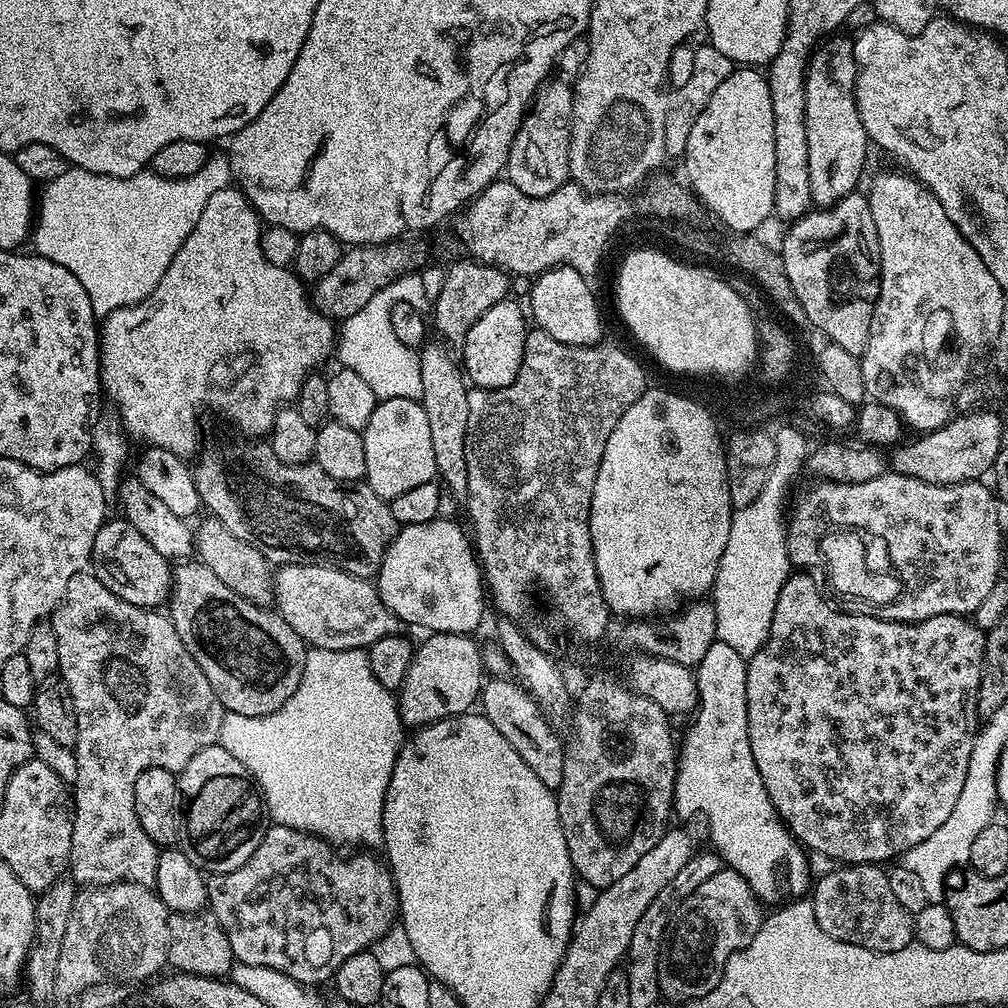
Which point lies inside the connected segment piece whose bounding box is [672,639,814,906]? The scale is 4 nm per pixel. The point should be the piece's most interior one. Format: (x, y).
(716, 777)

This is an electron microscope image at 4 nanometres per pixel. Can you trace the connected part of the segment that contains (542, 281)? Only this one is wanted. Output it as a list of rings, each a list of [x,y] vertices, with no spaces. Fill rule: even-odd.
[[[567,266],[562,268],[549,268],[547,272],[540,273],[539,276],[535,277],[531,281],[532,284],[532,312],[530,308],[530,316],[532,319],[532,316],[534,319],[535,327],[540,328],[543,330],[546,334],[550,334],[550,338],[558,338],[558,342],[566,342],[570,346],[588,346],[589,344],[599,344],[601,343],[602,337],[600,336],[604,332],[604,324],[602,321],[600,321],[600,308],[598,305],[596,305],[596,296],[594,293],[592,293],[592,288],[589,283],[589,281],[584,277],[581,272],[578,270],[574,270],[573,268],[569,268]]]

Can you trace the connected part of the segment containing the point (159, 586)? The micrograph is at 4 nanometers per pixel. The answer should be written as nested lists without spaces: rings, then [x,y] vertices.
[[[123,518],[105,519],[94,537],[90,568],[106,590],[139,608],[159,609],[172,595],[173,565]]]

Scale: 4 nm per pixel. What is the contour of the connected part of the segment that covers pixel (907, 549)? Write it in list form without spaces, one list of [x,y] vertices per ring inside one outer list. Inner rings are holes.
[[[893,471],[870,482],[857,484],[838,484],[835,480],[824,480],[816,482],[801,498],[801,516],[793,520],[791,517],[787,521],[788,551],[793,565],[800,566],[804,560],[804,540],[812,540],[813,549],[818,550],[834,534],[844,534],[854,536],[862,544],[866,566],[872,566],[868,561],[868,528],[876,528],[876,532],[884,532],[884,536],[888,536],[888,544],[892,544],[892,556],[896,556],[896,564],[900,564],[900,572],[904,572],[904,580],[908,580],[904,604],[900,604],[900,612],[892,612],[892,620],[915,622],[934,618],[938,614],[972,614],[1002,576],[1000,509],[1001,505],[993,489],[987,483],[984,485],[984,482],[931,484],[918,478],[899,476]]]

